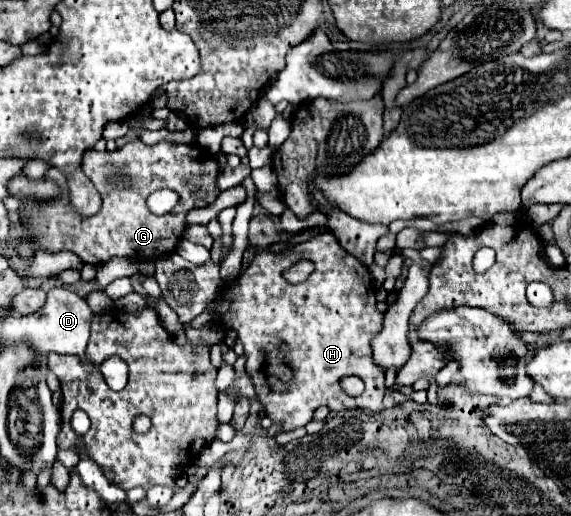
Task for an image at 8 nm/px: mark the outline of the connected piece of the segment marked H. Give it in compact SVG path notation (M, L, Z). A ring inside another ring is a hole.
M331 232L317 234L303 244L297 244L291 252L273 252L269 248L257 250L247 262L247 266L241 270L241 274L227 284L227 288L219 294L219 298L215 298L213 304L209 304L209 310L213 312L215 324L237 332L241 344L245 346L247 374L260 370L260 379L272 384L269 388L257 390L257 398L265 414L281 426L281 432L303 428L307 422L313 420L313 412L319 406L329 406L331 412L339 412L345 408L365 408L371 412L385 410L385 372L375 366L369 346L369 340L381 330L383 324L383 314L375 308L373 278L369 268L361 264L355 256L351 256ZM301 260L311 260L315 264L315 270L305 282L293 286L285 282L283 272ZM273 364L285 364L292 370L293 375L288 373L285 379L269 375L265 366ZM345 376L359 376L365 382L365 392L361 396L347 396L339 386Z

